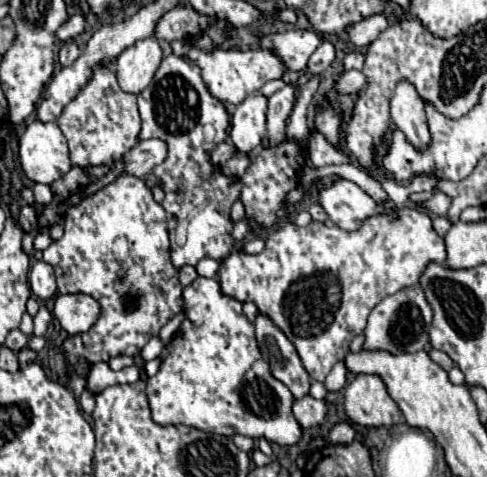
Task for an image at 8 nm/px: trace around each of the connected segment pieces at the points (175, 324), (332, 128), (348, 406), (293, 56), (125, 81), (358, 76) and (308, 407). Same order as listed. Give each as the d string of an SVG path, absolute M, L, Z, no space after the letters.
M180 311L180 313L178 313L174 319L170 319L170 321L168 321L168 323L166 323L166 325L160 329L160 339L162 339L164 343L166 343L166 341L168 341L168 339L174 335L174 331L176 331L176 329L182 325L184 317L186 317L186 315L184 315L184 311Z
M324 109L322 113L318 113L316 121L316 129L322 131L334 145L338 145L338 135L340 135L340 119L332 109Z
M356 375L346 387L344 409L350 421L364 427L392 427L402 419L378 375Z
M288 29L282 33L264 35L260 45L280 55L290 71L300 71L306 69L310 55L322 45L322 39L310 29Z
M140 39L124 49L116 59L116 75L122 91L140 93L152 81L162 63L162 47L158 39Z
M350 69L350 71L344 71L336 83L334 83L334 89L340 93L340 95L356 95L362 85L366 83L364 79L364 73L362 71L356 71L356 69Z
M306 395L304 399L294 401L292 411L296 421L302 425L302 429L310 429L310 427L320 427L326 421L328 405L324 399L314 399Z

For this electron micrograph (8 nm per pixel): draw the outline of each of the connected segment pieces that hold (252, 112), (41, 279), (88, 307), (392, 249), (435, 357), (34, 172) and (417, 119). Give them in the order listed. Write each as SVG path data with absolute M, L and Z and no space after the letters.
M246 97L232 115L228 135L236 153L250 153L258 147L266 135L266 97Z
M38 261L32 271L30 271L30 289L32 293L42 299L48 301L52 299L58 289L56 289L56 277L54 277L54 269L50 269L50 265L46 265L44 261Z
M60 295L54 301L54 315L60 321L62 329L70 335L86 333L100 319L102 307L90 295Z
M380 201L386 209L374 217L368 217L360 229L344 231L340 227L326 227L320 221L312 221L306 227L286 223L266 237L266 247L258 255L234 249L220 265L218 279L224 295L246 303L252 301L262 315L266 315L296 347L302 365L314 381L324 381L332 367L344 359L350 349L350 341L366 327L370 311L386 297L404 287L416 285L420 275L430 263L442 265L446 249L442 237L432 227L428 213L408 205L398 209L394 201Z
M432 349L430 351L430 357L432 357L432 361L434 363L438 363L442 369L446 369L446 371L450 371L452 367L454 367L454 361L444 353L444 351L438 351L438 349Z
M32 119L26 129L20 133L20 163L24 173L34 181L34 183L44 183L44 185L52 185L56 179L60 179L64 173L68 173L68 169L72 167L70 157L68 157L68 145L66 145L66 137L62 135L62 131L58 129L56 123L44 123L38 119Z
M398 83L398 89L394 91L390 103L390 115L396 129L404 133L406 141L412 147L416 147L418 151L426 151L430 147L432 137L426 123L424 101L418 97L416 89L410 83Z

